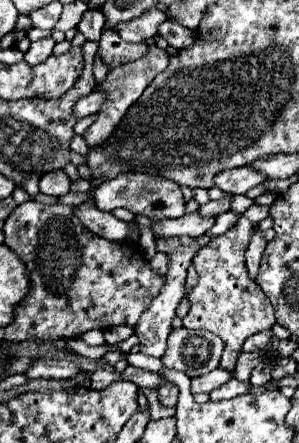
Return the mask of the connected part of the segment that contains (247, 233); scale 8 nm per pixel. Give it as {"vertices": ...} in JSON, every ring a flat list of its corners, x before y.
{"vertices":[[240,216,240,220,226,234,212,238,204,248,198,250,198,254,192,260,194,268,198,270,200,282,192,288,188,296,190,312,184,318,184,326,190,330,208,330,220,336,224,342,220,366,230,370,234,370,244,340,254,332,270,330,276,322,274,308,268,302,268,296,264,296,260,286,246,272,244,252,250,244,252,230,254,224,246,216]]}

